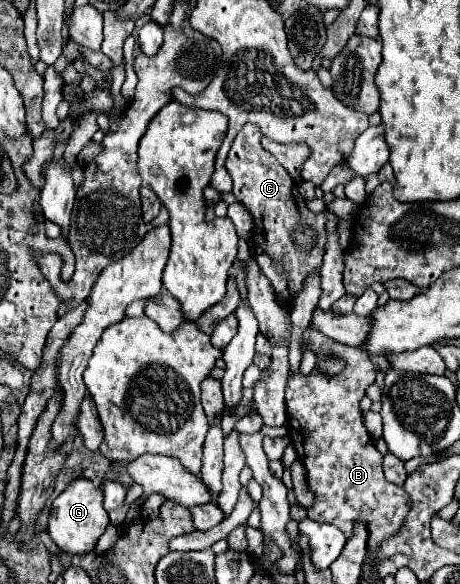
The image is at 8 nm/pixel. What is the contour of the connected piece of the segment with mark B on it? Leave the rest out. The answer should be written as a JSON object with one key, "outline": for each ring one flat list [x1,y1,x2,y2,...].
{"outline":[[305,331,303,347,309,345,317,357,343,357,347,367,337,377,325,377,317,373,317,369,313,369,311,375,295,373,287,383,285,403,289,437,299,461,307,469,307,485,315,493,315,505,307,511,307,517,335,525,347,537,351,537,351,527,355,521,367,523,369,551,373,551,397,533,409,511,405,489,385,479,381,469,381,453,375,449,359,411,359,401,365,395,365,387,375,381,375,367,363,349,331,341,319,331]]}

